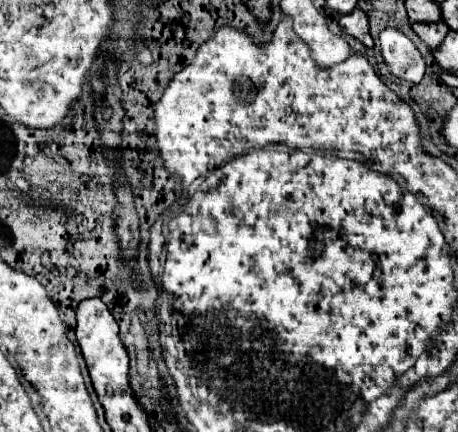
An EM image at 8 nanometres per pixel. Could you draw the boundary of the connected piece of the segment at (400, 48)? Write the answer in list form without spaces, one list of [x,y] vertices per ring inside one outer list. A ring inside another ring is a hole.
[[[385,28],[379,32],[381,56],[389,66],[389,72],[397,78],[419,84],[425,76],[425,60],[417,46],[397,28]]]

